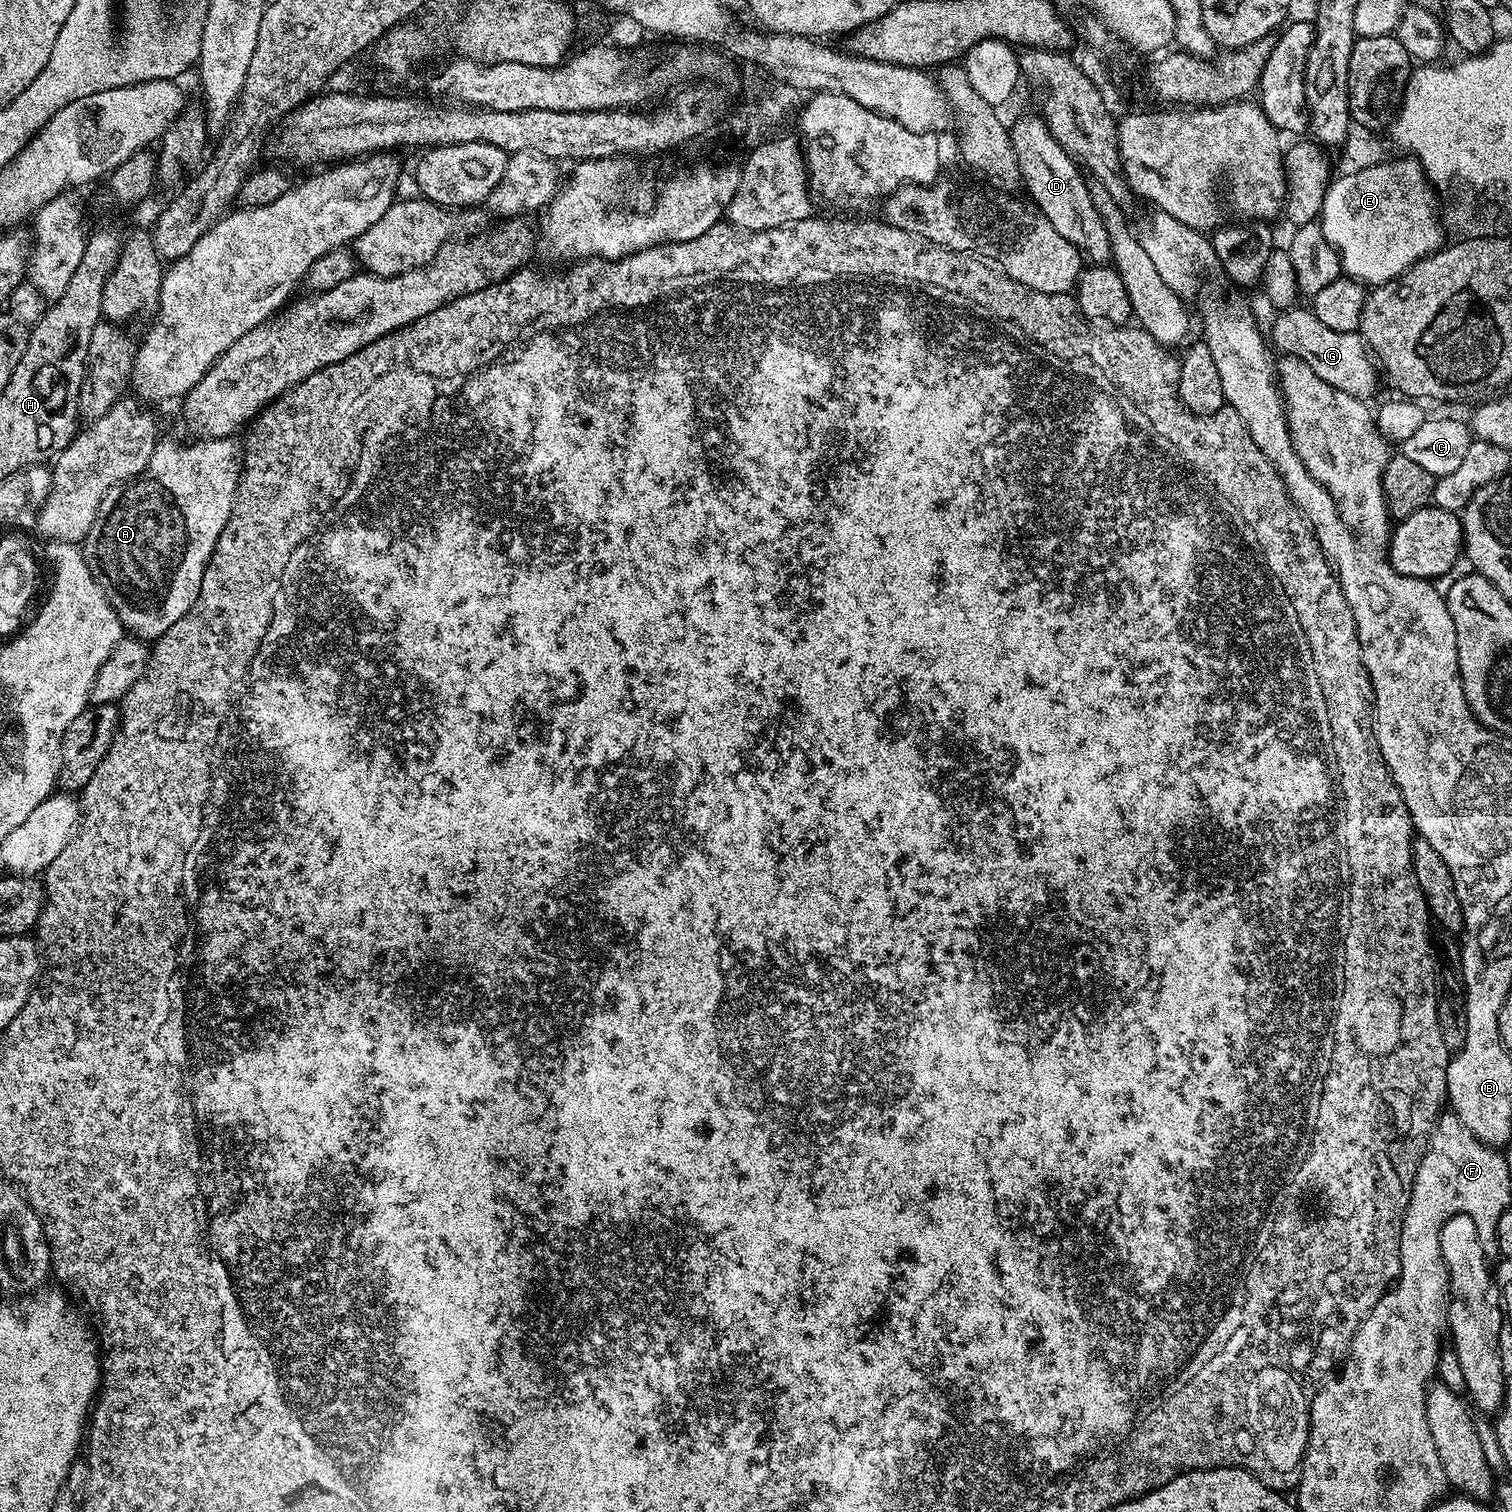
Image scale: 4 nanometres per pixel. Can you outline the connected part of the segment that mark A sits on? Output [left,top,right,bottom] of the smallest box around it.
[82,438,242,642]

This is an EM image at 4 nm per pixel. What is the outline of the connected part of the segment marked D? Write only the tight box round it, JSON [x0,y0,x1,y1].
[1009,116,1112,266]

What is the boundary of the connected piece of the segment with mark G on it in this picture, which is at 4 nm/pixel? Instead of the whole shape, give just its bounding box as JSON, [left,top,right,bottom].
[1269,306,1376,397]

